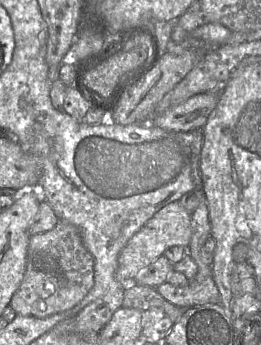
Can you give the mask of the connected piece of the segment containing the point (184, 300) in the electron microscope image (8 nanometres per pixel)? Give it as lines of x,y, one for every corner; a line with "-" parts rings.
212,278
203,282
190,280
186,286
174,286
167,281
156,287
158,293
168,302
181,308
189,308
206,303
219,303
220,294

